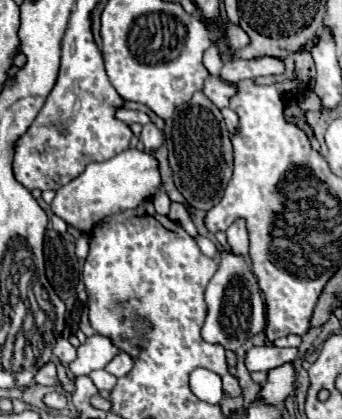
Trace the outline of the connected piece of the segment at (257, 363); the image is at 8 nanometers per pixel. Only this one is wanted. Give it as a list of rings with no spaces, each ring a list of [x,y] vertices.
[[[264,344],[264,346],[254,346],[248,350],[246,354],[246,368],[248,372],[268,372],[270,368],[276,368],[284,362],[292,362],[296,358],[298,348],[276,348],[272,344]]]

